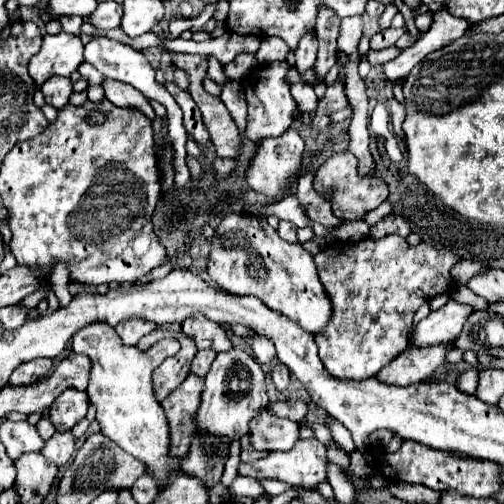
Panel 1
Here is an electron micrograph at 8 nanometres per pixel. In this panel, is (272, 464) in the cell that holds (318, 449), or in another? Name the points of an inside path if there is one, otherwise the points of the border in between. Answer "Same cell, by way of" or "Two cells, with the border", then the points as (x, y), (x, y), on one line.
Same cell, by way of (310, 455)

